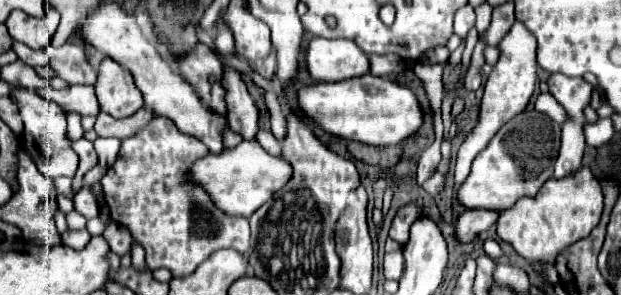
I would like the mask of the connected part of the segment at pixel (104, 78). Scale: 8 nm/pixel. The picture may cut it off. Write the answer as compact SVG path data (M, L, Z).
M108 56L100 64L98 82L94 86L100 110L114 118L128 118L144 106L144 98L136 88L132 74Z

